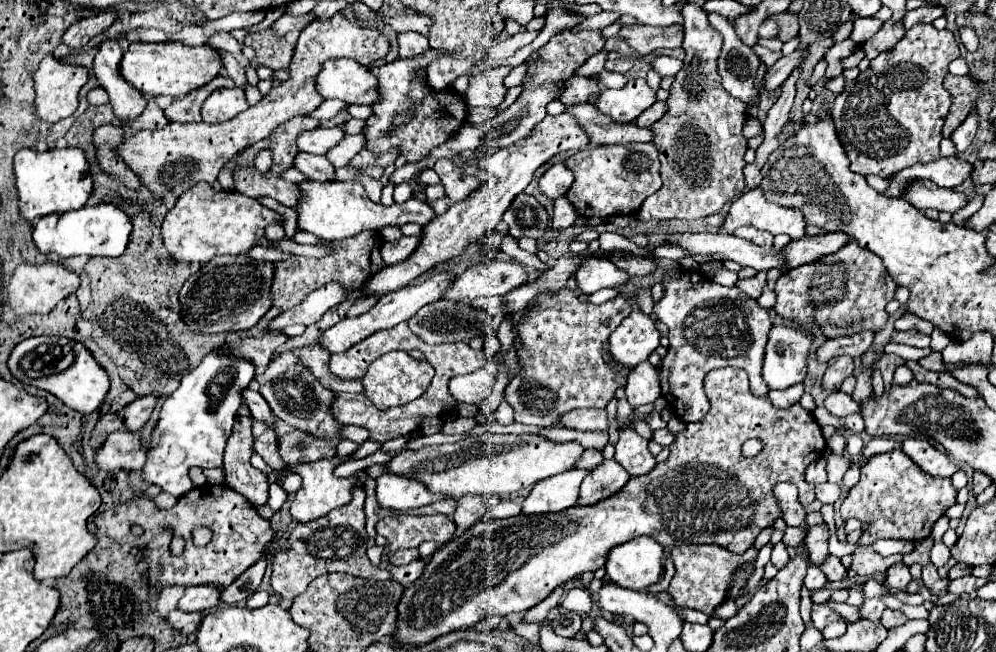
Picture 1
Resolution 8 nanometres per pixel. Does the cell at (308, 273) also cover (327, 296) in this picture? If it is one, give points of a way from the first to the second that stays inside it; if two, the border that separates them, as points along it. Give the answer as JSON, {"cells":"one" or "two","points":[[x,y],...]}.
{"cells":"two","points":[[282,313],[291,311],[295,306],[299,306],[310,292],[318,290],[320,287],[328,285],[328,283],[342,283],[344,287],[351,288]]}

